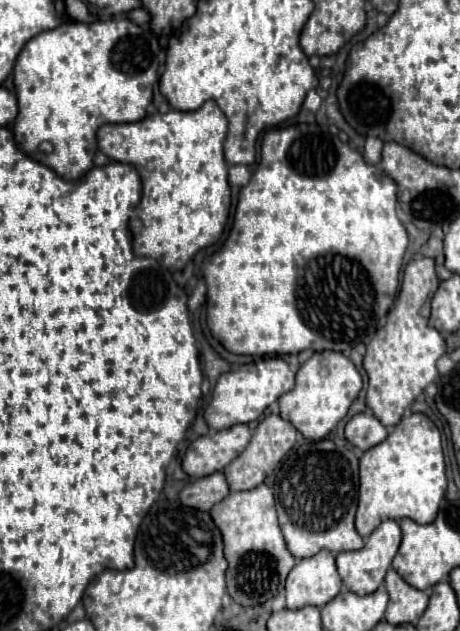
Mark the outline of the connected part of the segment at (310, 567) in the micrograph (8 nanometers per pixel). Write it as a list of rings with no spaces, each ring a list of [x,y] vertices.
[[[321,550],[311,558],[299,560],[287,576],[287,608],[325,606],[335,594],[339,594],[343,582],[337,574],[335,556],[329,550]]]

